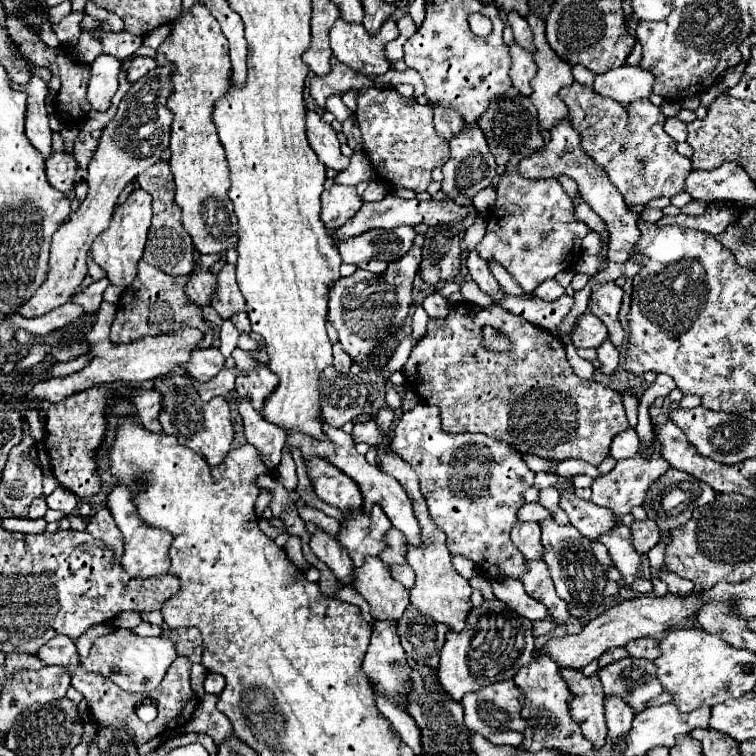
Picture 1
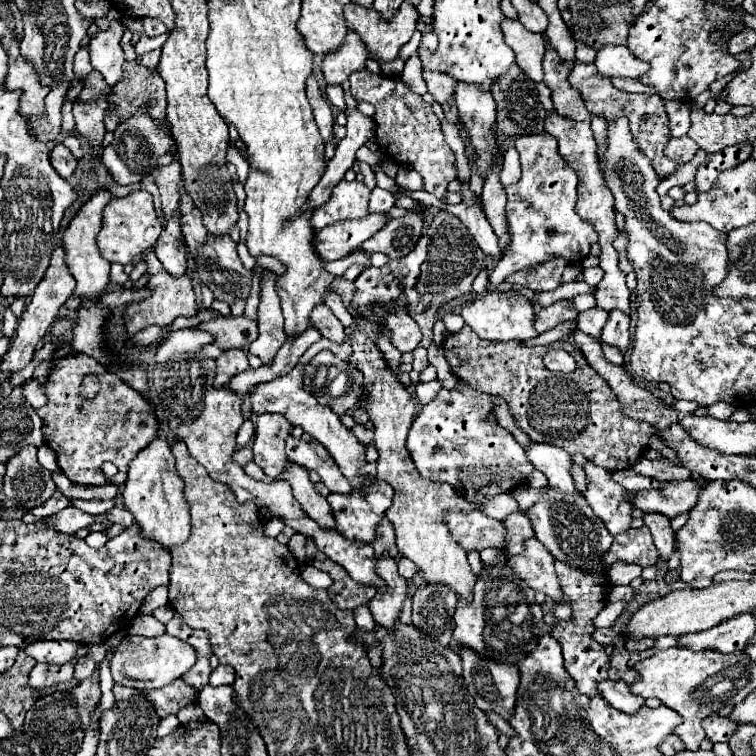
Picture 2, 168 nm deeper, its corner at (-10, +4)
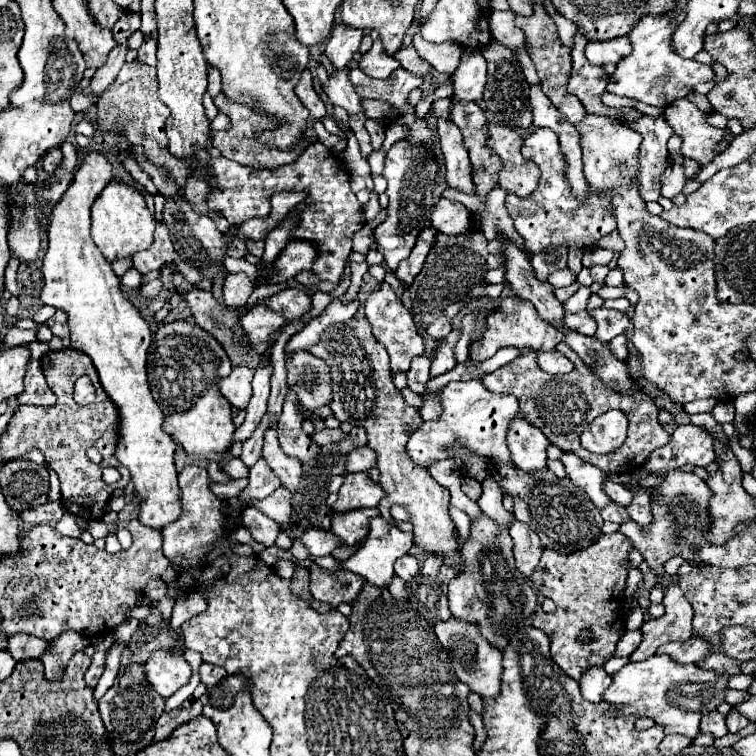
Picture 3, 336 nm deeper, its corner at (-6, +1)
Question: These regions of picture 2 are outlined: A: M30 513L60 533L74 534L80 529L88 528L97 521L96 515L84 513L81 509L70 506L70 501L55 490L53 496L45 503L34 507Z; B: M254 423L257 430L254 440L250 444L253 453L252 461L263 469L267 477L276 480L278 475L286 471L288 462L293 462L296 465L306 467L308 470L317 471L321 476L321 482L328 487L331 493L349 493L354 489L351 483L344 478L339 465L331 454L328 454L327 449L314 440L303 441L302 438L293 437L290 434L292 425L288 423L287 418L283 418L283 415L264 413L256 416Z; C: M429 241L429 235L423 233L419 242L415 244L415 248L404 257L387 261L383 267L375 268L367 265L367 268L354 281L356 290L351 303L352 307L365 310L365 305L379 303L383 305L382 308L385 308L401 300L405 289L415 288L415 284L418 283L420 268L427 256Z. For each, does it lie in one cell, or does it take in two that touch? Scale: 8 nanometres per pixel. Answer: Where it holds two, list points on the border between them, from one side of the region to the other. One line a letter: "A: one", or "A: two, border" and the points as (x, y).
A: two, border (69, 506), (65, 506), (54, 514), (46, 516), (43, 520)
B: two, border (290, 434), (284, 443), (284, 452), (288, 461)
C: one

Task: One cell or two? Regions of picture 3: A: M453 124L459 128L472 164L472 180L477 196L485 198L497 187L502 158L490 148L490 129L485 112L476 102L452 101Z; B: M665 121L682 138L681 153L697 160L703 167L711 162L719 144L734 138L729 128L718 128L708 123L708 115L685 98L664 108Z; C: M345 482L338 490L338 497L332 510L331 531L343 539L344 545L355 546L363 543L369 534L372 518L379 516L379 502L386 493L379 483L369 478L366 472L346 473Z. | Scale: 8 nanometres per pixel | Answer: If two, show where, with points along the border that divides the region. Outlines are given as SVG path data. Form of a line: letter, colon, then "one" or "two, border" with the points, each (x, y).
A: one
B: one
C: two, border (377, 508), (360, 508), (341, 515), (332, 513)

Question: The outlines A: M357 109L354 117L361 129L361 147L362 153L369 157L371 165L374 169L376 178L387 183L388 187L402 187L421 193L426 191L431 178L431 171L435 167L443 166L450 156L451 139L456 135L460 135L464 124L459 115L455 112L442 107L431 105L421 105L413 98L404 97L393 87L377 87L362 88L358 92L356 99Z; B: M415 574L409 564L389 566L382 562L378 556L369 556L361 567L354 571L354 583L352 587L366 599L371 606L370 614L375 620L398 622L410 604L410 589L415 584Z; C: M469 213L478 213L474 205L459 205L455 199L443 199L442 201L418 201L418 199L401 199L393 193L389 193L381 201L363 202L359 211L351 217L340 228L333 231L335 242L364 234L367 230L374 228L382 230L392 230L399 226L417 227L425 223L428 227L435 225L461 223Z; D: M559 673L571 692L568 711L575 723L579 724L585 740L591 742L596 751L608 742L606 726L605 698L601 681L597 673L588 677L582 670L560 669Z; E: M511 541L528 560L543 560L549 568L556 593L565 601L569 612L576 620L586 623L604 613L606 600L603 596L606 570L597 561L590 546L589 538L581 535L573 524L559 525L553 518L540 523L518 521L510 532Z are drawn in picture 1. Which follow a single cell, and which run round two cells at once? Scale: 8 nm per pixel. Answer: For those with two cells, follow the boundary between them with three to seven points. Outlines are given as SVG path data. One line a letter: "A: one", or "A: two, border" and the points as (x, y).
A: two, border (432, 106), (433, 128), (448, 142)
B: two, border (390, 566), (390, 576), (409, 589)
C: one
D: one
E: two, border (539, 523), (541, 531), (540, 542), (543, 548), (542, 559)

